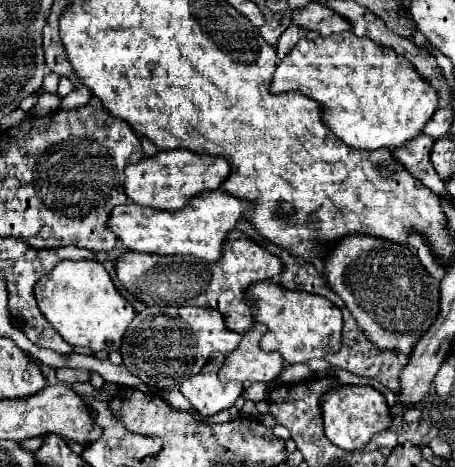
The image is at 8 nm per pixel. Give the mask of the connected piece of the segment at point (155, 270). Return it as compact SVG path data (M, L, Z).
M233 229L223 245L223 255L219 261L207 263L197 257L181 257L181 255L149 255L127 251L119 259L115 259L117 279L123 287L141 303L157 305L157 307L211 307L217 309L229 331L245 333L253 325L251 309L245 303L245 291L259 279L275 279L281 273L281 261L271 255L267 249L251 241L245 233Z

